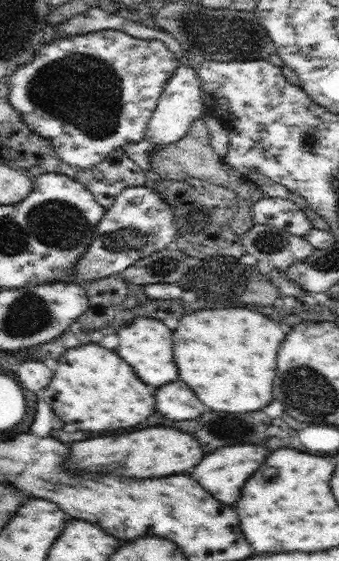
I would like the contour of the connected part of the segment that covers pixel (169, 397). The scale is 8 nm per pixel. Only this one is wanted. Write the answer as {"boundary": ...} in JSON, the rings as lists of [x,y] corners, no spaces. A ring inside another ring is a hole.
{"boundary":[[[183,381],[163,385],[157,391],[155,399],[157,399],[157,409],[165,417],[175,421],[195,419],[203,413],[203,403],[195,397],[195,393]]]}

